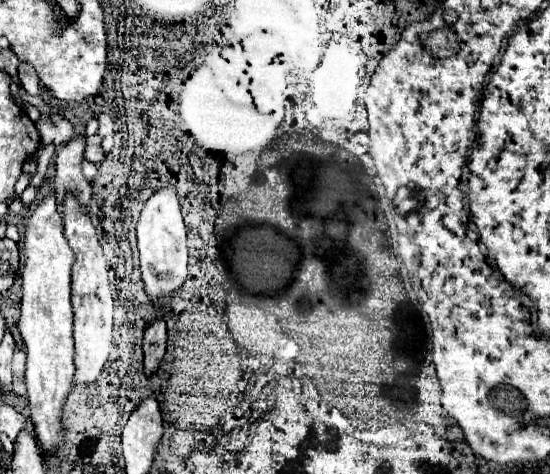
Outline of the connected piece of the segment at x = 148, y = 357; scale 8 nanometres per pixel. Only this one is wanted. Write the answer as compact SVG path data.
M154 318L152 322L148 322L148 326L144 328L144 338L142 338L142 350L144 350L144 372L146 376L150 376L166 350L166 322L164 318Z

